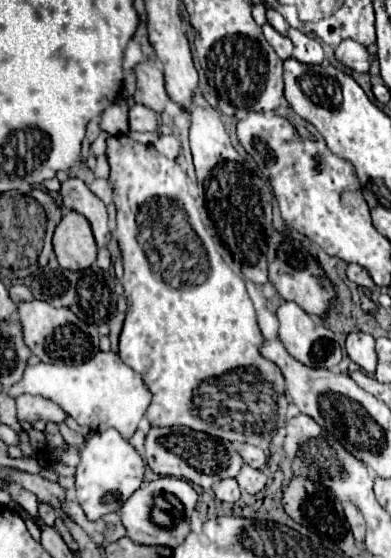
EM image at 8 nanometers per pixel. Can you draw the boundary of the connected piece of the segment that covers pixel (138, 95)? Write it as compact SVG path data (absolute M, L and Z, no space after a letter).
M146 58L144 62L134 66L134 76L136 76L134 100L138 104L152 108L154 112L162 112L168 102L168 94L164 90L164 76L158 62L154 58Z

